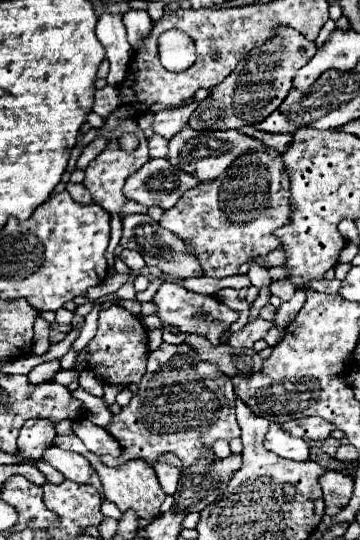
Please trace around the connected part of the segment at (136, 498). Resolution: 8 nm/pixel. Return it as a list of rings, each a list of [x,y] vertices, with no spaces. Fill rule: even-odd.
[[[58,435],[58,437],[54,439],[54,445],[58,445],[60,449],[66,449],[66,451],[76,451],[76,453],[84,455],[84,457],[92,463],[92,467],[96,469],[96,473],[98,473],[98,477],[100,477],[100,481],[102,481],[104,499],[108,499],[110,503],[114,503],[120,511],[134,509],[136,515],[142,517],[142,519],[146,519],[146,521],[152,521],[152,519],[156,519],[156,517],[160,515],[160,505],[162,505],[162,501],[164,501],[166,495],[164,495],[164,491],[160,489],[160,483],[158,483],[158,479],[156,479],[156,473],[152,471],[152,465],[148,465],[146,461],[136,459],[136,461],[124,463],[124,465],[118,467],[118,469],[112,469],[112,467],[102,465],[102,461],[94,459],[94,455],[84,447],[84,443],[82,443],[76,435],[68,435],[68,437],[66,437],[66,435]]]

